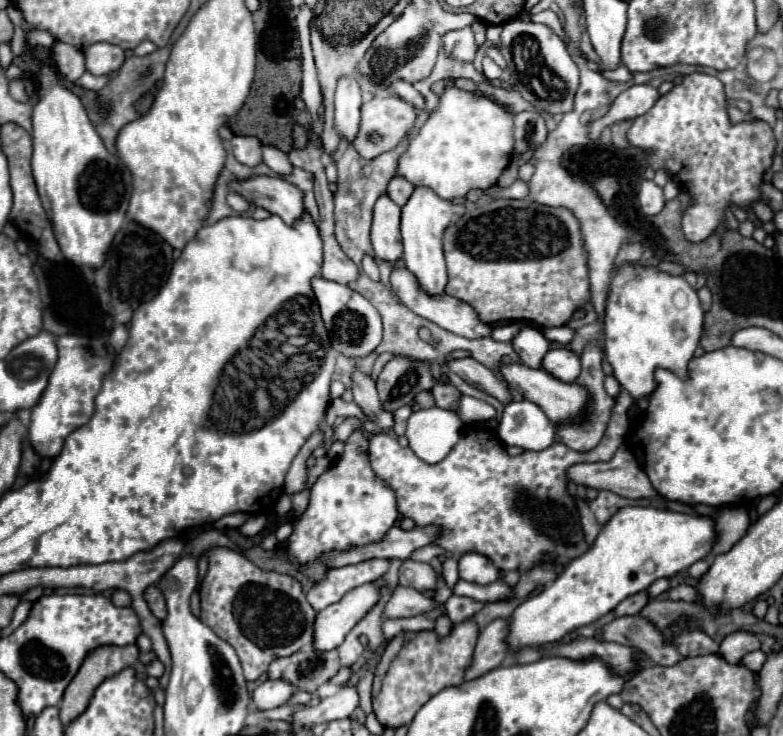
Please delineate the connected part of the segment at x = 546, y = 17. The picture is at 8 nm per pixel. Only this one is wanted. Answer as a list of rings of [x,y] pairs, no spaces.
[[[546,10],[539,14],[533,15],[530,12],[522,12],[522,16],[520,16],[521,21],[532,21],[536,23],[542,23],[551,28],[560,38],[562,38],[565,42],[568,42],[568,38],[566,36],[564,26],[562,28],[560,19],[558,16],[550,11]]]

